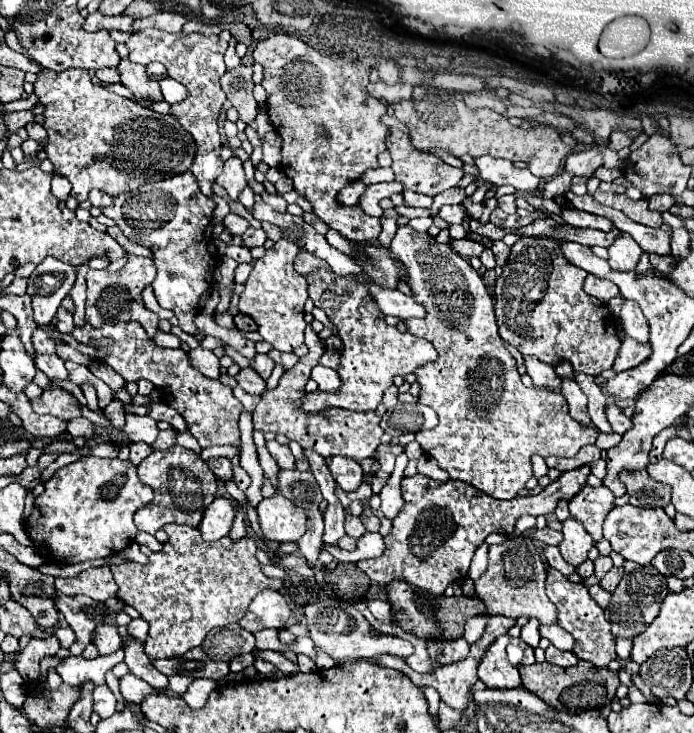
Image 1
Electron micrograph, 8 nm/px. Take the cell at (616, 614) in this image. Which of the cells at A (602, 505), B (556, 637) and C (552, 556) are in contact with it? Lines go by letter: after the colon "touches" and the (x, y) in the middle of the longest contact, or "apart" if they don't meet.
A: apart
B: apart
C: apart

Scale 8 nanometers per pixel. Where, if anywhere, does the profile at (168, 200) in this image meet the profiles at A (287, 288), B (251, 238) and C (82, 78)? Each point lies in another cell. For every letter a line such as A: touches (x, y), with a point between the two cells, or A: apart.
A: apart
B: apart
C: touches (151, 182)

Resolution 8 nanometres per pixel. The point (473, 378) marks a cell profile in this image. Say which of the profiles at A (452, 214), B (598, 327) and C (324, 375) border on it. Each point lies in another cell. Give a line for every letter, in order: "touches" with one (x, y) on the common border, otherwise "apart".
A: apart
B: touches (496, 322)
C: apart

